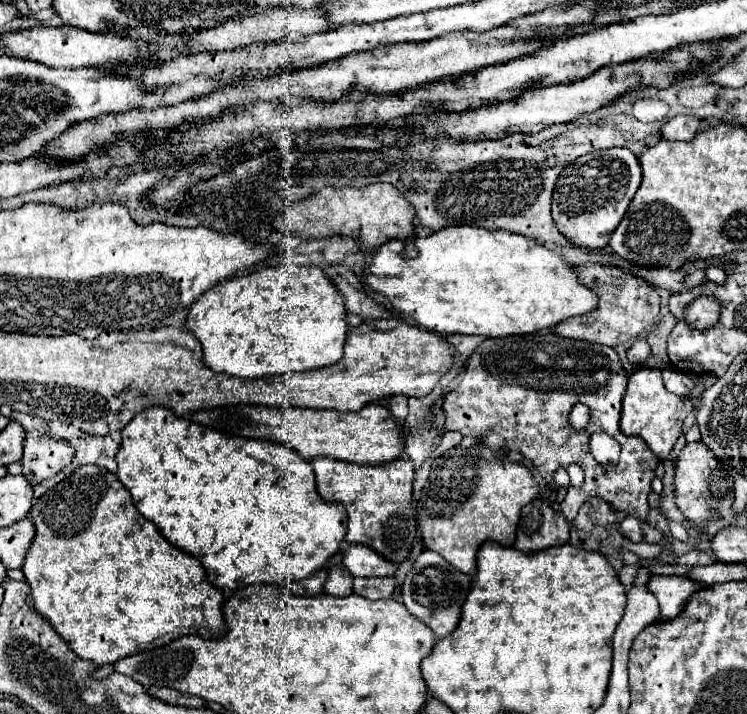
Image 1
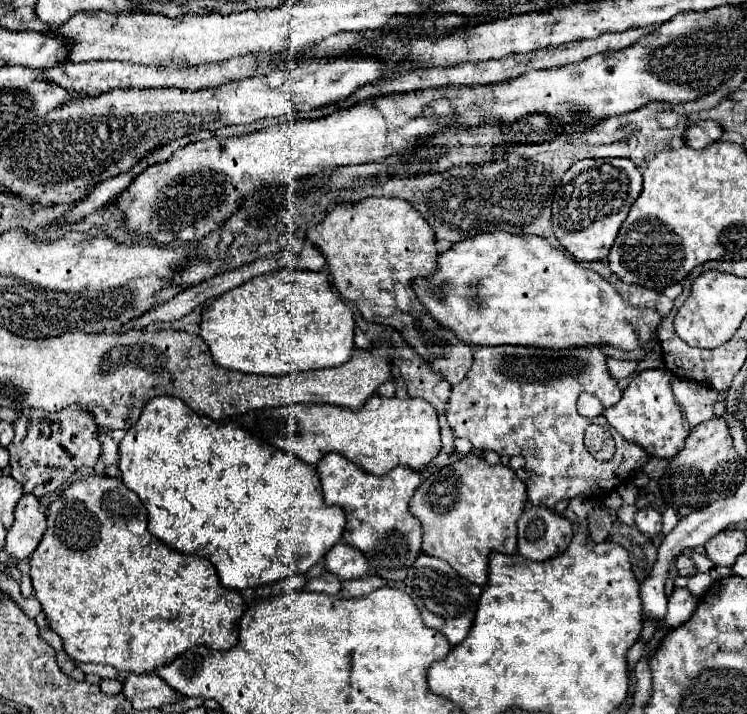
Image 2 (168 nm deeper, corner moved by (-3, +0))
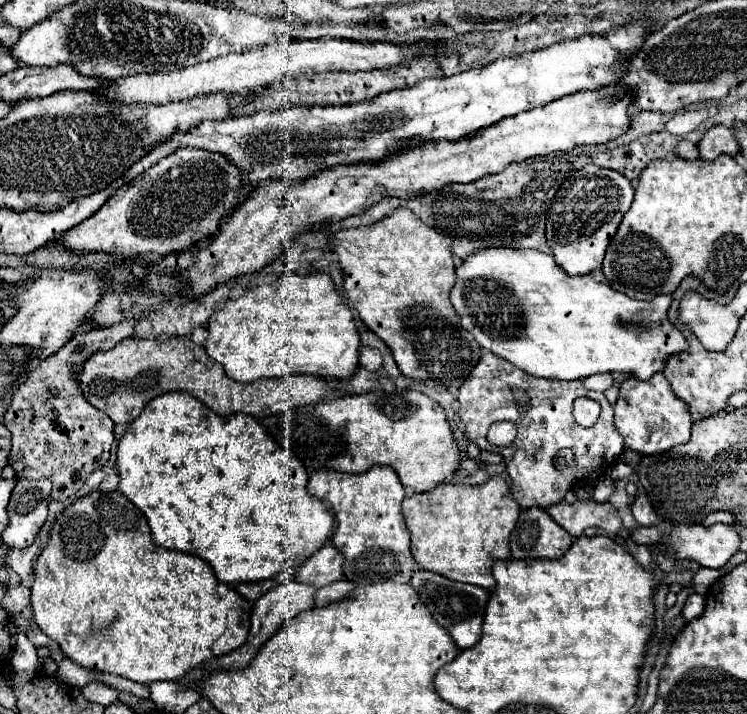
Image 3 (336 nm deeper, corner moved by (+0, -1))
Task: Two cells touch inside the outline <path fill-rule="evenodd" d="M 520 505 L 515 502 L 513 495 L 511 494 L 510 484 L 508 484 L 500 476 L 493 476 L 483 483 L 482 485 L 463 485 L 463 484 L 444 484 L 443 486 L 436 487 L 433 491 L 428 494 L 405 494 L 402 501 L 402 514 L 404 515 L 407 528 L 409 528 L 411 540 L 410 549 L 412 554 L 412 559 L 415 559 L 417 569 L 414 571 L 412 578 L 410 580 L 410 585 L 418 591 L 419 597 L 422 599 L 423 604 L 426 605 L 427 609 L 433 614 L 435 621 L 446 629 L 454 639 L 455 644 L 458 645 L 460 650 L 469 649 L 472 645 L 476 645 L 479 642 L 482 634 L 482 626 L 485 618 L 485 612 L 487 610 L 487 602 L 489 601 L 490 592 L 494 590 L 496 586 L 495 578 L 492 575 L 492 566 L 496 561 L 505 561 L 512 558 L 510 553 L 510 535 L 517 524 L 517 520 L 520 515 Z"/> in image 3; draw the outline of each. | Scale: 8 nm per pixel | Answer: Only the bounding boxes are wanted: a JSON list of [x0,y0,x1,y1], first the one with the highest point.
[[402,476,520,592],[410,569,490,650]]

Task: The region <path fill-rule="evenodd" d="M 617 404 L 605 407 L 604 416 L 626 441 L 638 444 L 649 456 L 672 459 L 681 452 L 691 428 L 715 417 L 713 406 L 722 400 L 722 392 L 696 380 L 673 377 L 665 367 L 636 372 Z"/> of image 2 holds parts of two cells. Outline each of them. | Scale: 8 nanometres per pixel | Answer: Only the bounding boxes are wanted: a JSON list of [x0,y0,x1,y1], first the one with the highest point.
[[604,367,691,459],[671,377,722,428]]

